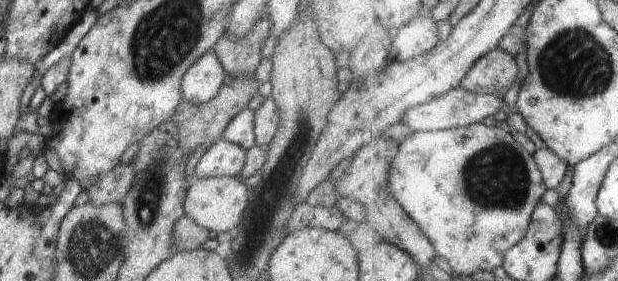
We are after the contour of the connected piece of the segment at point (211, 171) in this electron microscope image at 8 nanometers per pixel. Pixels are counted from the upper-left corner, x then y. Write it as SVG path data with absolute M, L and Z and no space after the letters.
M221 138L201 156L194 174L199 178L213 176L240 177L245 159L246 149Z

